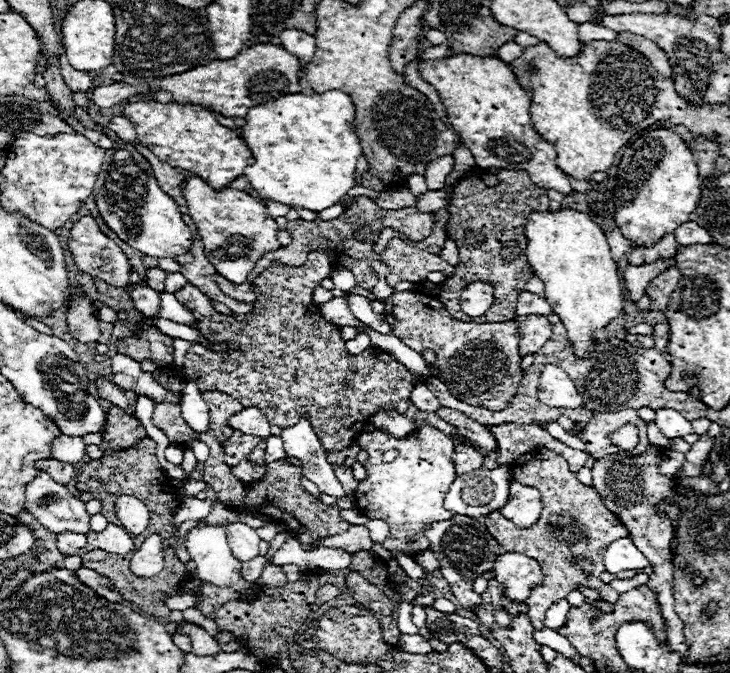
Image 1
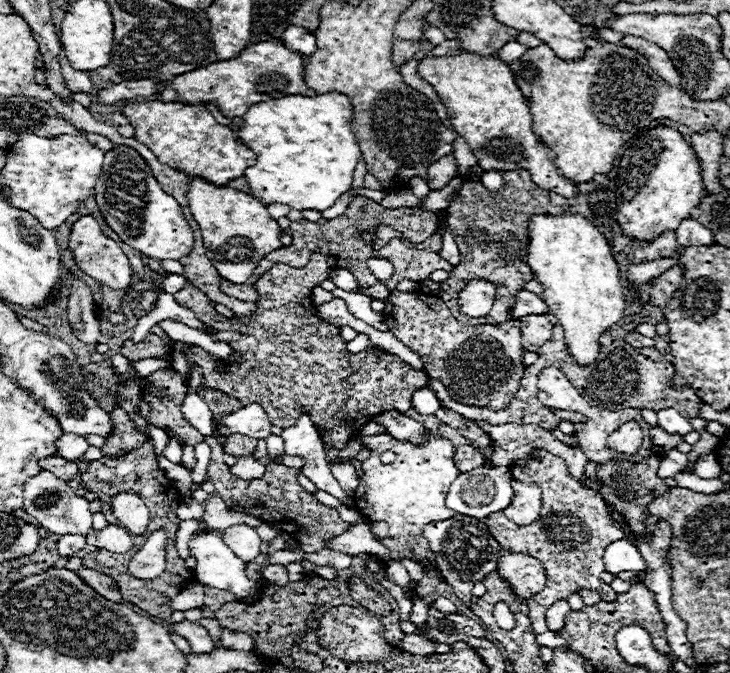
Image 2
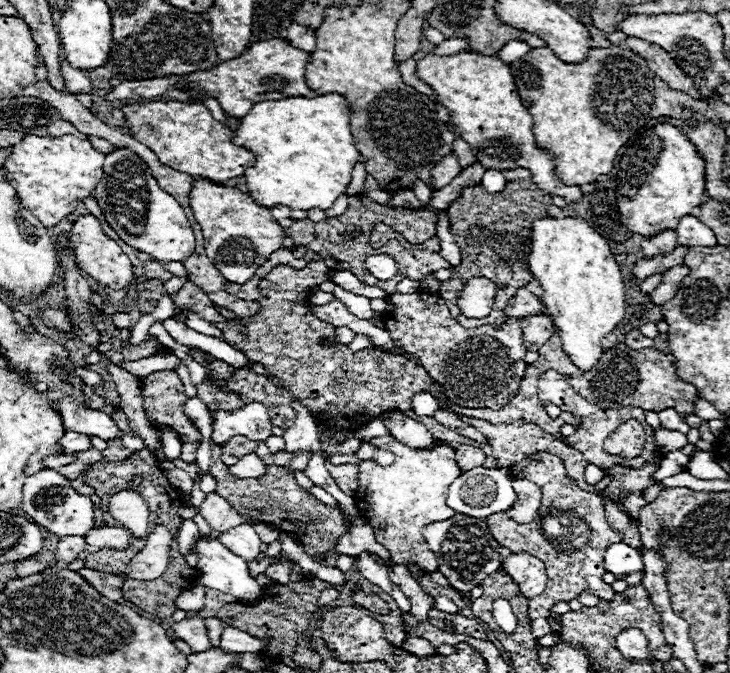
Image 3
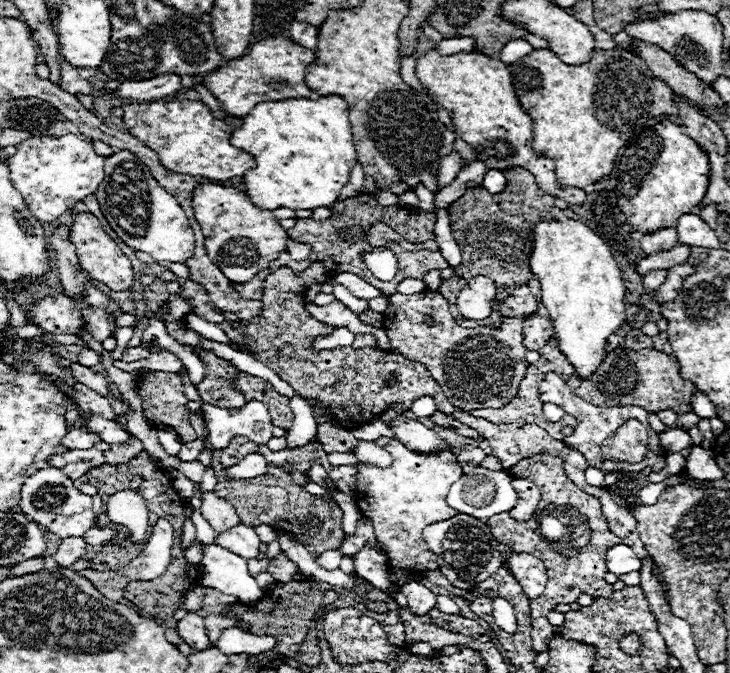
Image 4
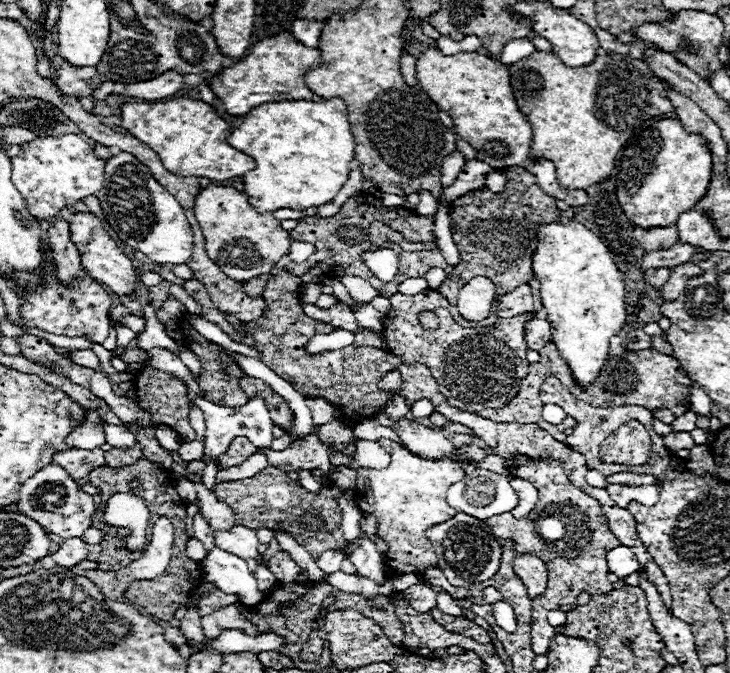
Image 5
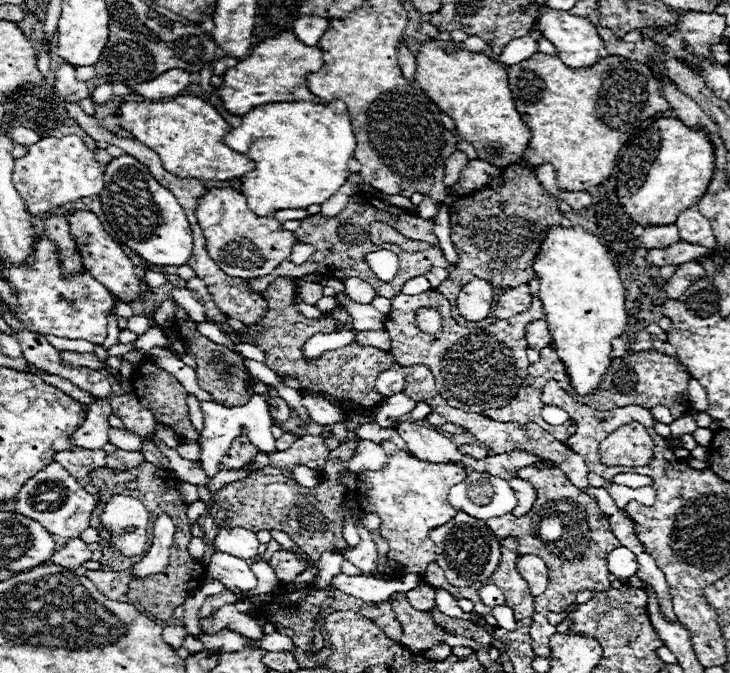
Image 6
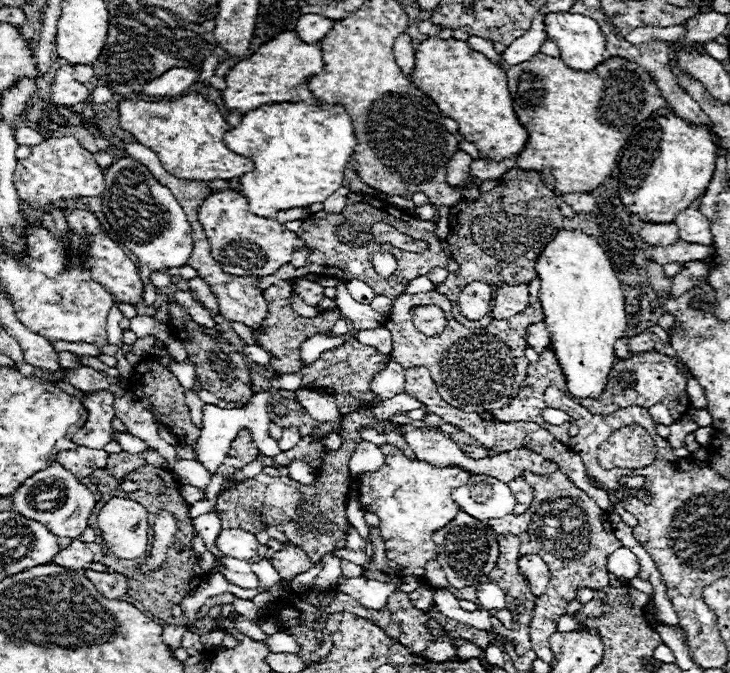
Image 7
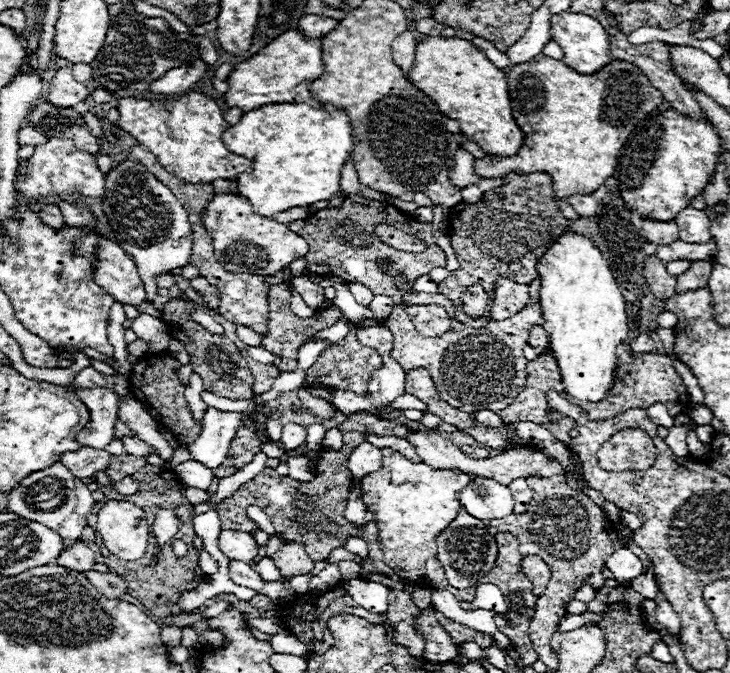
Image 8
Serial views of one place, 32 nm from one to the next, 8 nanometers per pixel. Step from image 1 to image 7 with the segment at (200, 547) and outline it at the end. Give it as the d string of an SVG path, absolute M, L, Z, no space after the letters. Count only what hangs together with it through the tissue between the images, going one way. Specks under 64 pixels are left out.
M218 556L214 560L216 568L224 568L226 570L218 570L224 574L224 578L240 588L258 588L258 578L256 574L250 570L250 564L246 560L238 560L238 558L230 558L230 556Z

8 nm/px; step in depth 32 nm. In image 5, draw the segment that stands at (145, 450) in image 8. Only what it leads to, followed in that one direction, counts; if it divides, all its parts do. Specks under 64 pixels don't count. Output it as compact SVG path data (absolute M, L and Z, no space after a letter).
M104 422L104 438L106 438L108 444L118 446L118 448L130 448L136 442L136 436L128 428L114 426L114 424L108 424L108 422Z

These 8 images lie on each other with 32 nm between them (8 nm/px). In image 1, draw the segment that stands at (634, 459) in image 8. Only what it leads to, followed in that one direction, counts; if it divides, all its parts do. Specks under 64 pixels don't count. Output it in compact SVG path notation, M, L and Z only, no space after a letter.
M626 424L622 426L618 432L612 434L612 442L620 448L626 448L626 450L632 450L638 442L638 428L634 424Z

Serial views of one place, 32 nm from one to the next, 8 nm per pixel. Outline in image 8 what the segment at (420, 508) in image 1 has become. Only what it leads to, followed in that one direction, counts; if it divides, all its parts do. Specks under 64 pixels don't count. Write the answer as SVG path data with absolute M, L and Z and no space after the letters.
M382 448L382 454L382 468L360 478L362 500L378 518L384 562L398 570L400 578L422 582L426 560L436 556L434 538L456 518L460 504L454 494L470 484L470 476L460 470L438 470L424 462L412 462L392 448Z

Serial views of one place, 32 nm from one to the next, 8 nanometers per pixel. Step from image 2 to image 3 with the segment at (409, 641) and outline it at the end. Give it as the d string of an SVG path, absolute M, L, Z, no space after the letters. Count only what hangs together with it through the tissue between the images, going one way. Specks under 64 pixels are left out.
M406 638L400 648L404 648L404 650L410 652L410 654L416 654L416 656L436 654L436 648L434 648L430 642L426 642L424 638Z

